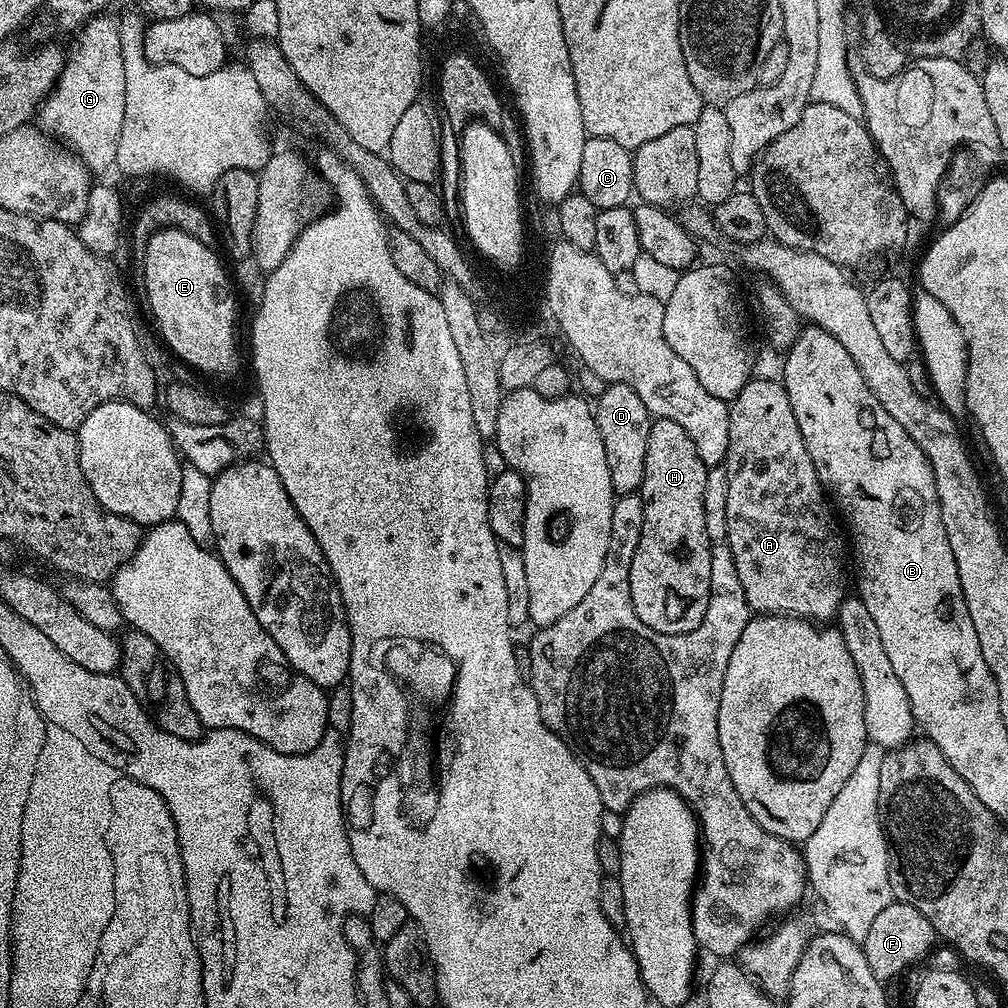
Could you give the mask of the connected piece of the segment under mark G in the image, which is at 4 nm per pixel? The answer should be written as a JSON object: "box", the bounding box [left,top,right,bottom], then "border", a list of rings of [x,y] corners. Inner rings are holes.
{"box":[38,14,126,174],"border":[[[108,14],[93,16],[79,29],[76,45],[67,53],[56,85],[38,109],[40,131],[75,152],[93,174],[115,165],[126,110],[126,70],[122,62],[120,25],[110,17]]]}

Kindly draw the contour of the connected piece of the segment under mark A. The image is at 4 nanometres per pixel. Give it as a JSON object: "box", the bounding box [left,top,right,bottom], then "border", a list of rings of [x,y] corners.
{"box":[726,378,846,622],"border":[[[759,378],[749,379],[746,386],[742,386],[742,390],[738,393],[735,398],[730,401],[730,407],[728,409],[728,421],[730,422],[730,438],[728,439],[728,451],[726,453],[726,467],[728,470],[728,485],[726,486],[726,543],[730,554],[734,558],[734,566],[738,570],[738,582],[742,582],[742,590],[746,594],[746,602],[748,603],[749,609],[756,614],[779,614],[782,616],[801,616],[804,620],[810,620],[813,622],[828,622],[828,620],[837,615],[840,610],[840,604],[844,600],[846,595],[846,589],[844,589],[844,548],[846,552],[846,540],[840,532],[836,529],[836,524],[832,521],[833,509],[830,507],[827,499],[820,500],[822,497],[822,485],[818,474],[814,470],[814,462],[810,462],[810,450],[806,450],[806,442],[802,438],[802,430],[798,430],[798,418],[794,418],[794,406],[790,406],[790,398],[786,394],[783,383],[778,380],[761,380]]]}

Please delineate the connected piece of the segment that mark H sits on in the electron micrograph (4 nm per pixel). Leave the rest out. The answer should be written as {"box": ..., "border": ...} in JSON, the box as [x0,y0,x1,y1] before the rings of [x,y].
{"box":[630,419,713,636],"border":[[[653,419],[650,426],[650,438],[646,438],[646,474],[642,478],[642,486],[638,493],[642,502],[642,538],[638,538],[638,550],[634,550],[634,562],[630,562],[630,598],[634,602],[634,614],[638,614],[638,618],[642,618],[642,622],[646,622],[646,626],[650,626],[650,630],[658,630],[662,634],[677,636],[683,632],[694,630],[700,625],[706,614],[706,606],[710,598],[710,566],[712,565],[713,546],[713,541],[709,540],[706,534],[706,510],[702,506],[702,494],[706,494],[708,469],[709,465],[704,464],[702,458],[698,458],[698,450],[694,446],[690,434],[686,434],[686,430],[682,430],[682,426],[678,426],[678,422]]]}

